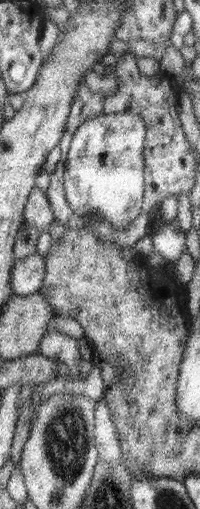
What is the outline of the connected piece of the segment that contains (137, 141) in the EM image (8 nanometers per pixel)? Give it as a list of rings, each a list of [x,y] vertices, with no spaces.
[[[132,112],[102,114],[86,120],[75,132],[69,153],[64,158],[65,177],[68,203],[80,213],[90,218],[94,211],[99,211],[104,220],[107,220],[117,231],[127,228],[143,210],[145,200],[146,160],[144,147],[148,144],[147,123],[140,114]]]

